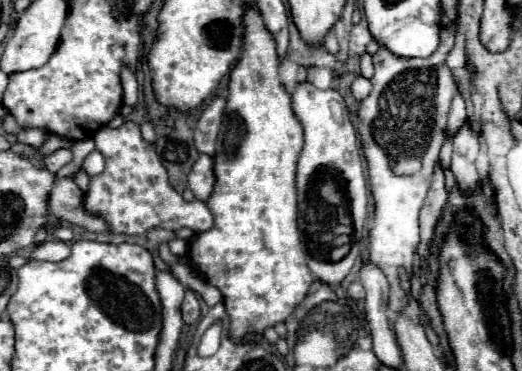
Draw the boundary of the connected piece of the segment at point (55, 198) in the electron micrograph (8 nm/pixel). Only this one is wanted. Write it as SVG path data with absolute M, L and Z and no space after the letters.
M55 178L49 204L53 214L63 222L83 226L89 232L109 232L107 220L99 216L89 216L83 210L83 194L71 178Z

